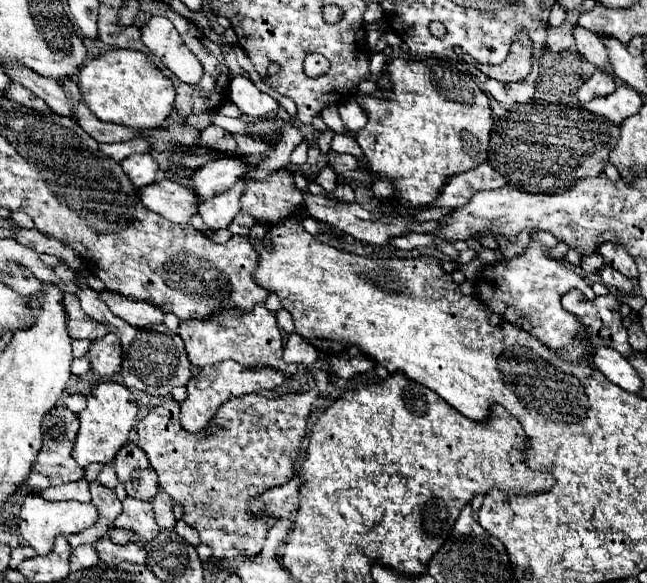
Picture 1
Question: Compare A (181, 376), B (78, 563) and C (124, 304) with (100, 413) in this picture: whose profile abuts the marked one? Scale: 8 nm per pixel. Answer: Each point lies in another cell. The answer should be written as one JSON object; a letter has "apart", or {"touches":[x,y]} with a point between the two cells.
{"A":{"touches":[129,388]},"B":"apart","C":"apart"}

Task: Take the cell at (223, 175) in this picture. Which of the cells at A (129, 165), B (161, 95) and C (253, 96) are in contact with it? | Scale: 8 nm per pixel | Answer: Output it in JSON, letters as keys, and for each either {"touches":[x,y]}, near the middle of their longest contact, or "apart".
{"A":"apart","B":"apart","C":"apart"}

